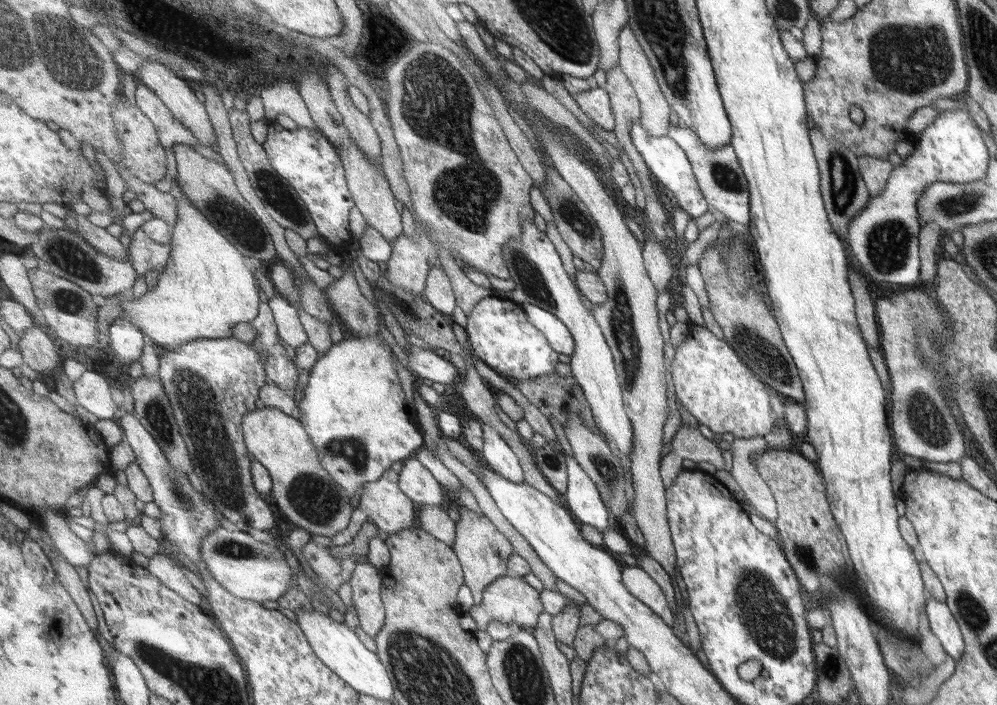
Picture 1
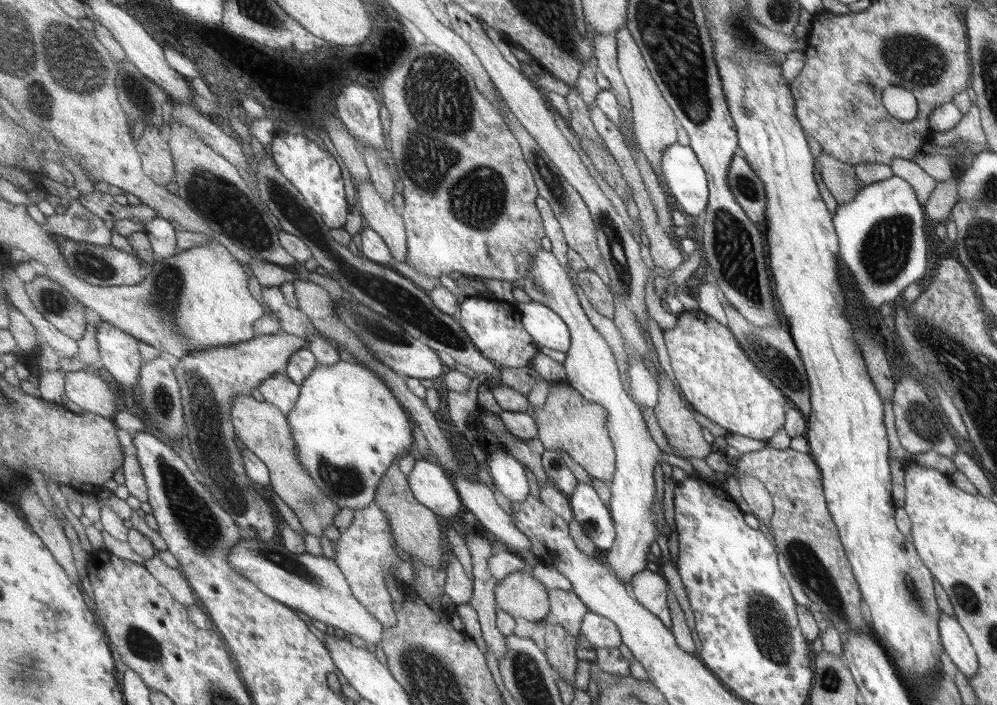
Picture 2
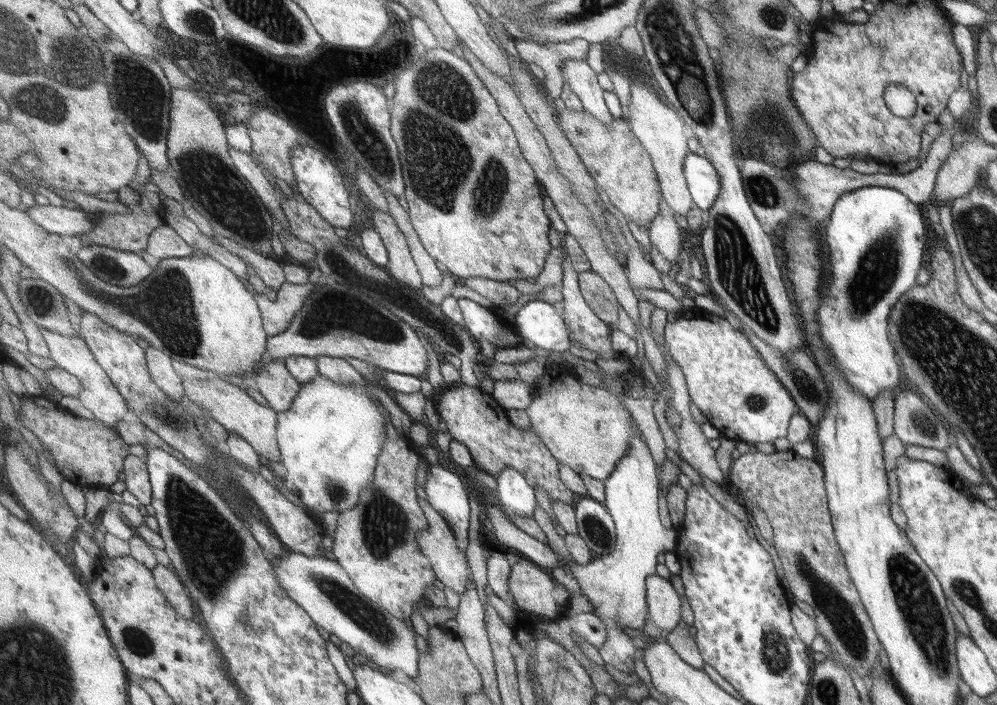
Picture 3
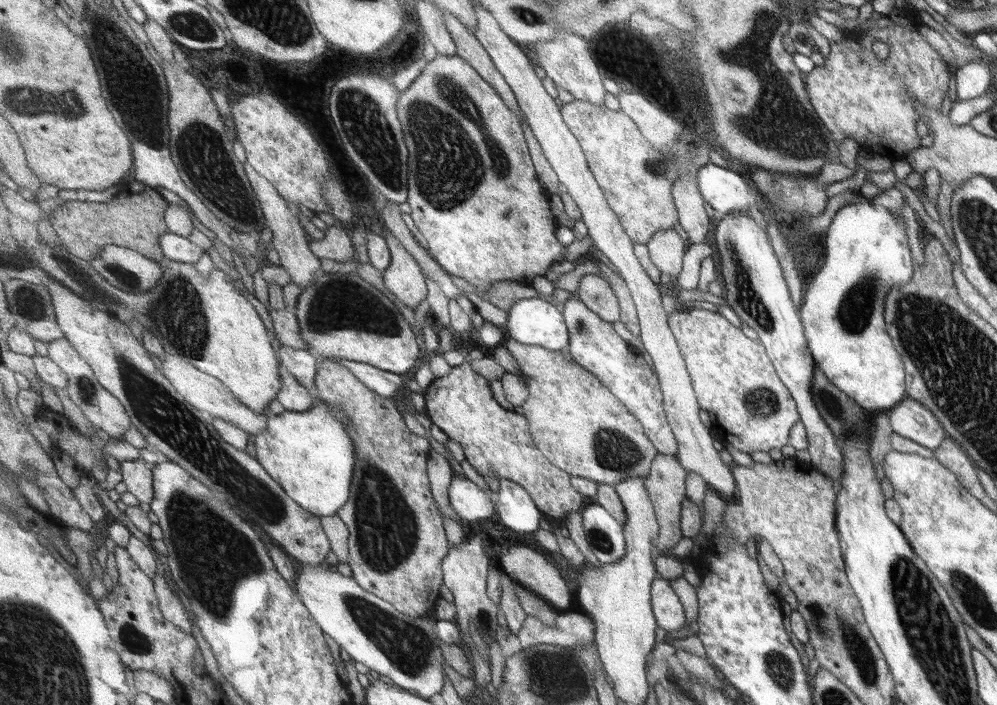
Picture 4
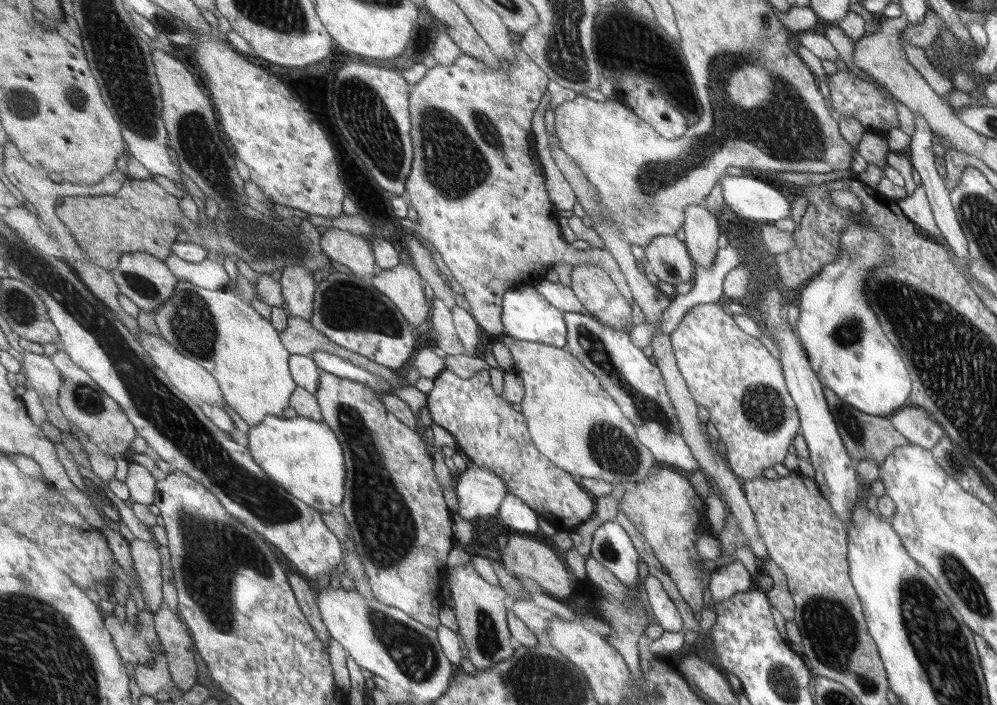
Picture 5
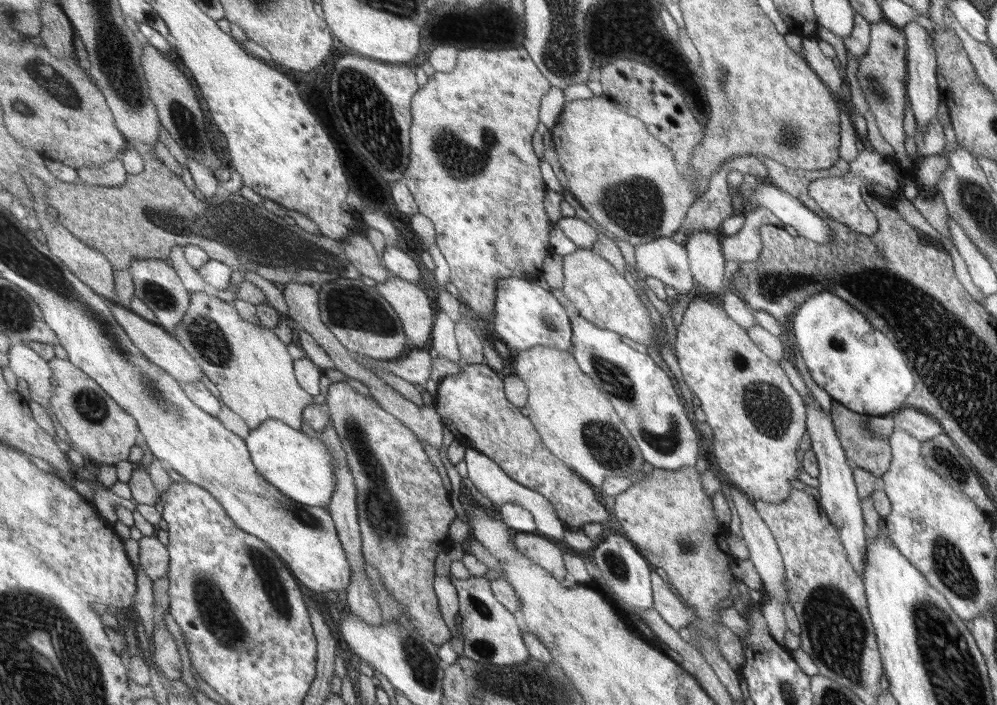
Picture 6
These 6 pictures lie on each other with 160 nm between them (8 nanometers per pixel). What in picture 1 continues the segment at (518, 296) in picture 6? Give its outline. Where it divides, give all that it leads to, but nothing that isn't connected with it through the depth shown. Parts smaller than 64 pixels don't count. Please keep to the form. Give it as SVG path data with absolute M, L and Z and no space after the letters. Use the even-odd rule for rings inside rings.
M524 304L522 307L528 314L529 320L547 336L550 345L557 352L569 357L575 354L576 340L570 328L558 316L555 316L555 313L539 308L535 304Z

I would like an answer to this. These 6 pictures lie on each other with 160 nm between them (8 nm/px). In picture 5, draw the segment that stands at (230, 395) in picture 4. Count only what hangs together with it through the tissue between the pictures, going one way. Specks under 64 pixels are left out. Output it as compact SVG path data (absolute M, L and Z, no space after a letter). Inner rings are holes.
M140 328L138 336L143 348L151 355L155 364L166 372L170 377L174 386L177 387L183 394L190 396L199 405L201 402L216 404L219 407L228 404L228 400L224 397L224 391L220 388L216 378L198 361L191 360L190 357L183 356L173 344L169 344L162 335L155 336L154 333L147 332Z

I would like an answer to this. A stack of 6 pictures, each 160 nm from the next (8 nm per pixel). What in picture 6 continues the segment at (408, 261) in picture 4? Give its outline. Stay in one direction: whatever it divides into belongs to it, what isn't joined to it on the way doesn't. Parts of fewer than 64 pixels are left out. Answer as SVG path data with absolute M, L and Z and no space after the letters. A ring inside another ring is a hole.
M391 276L375 286L402 318L410 348L427 346L434 331L436 303L417 283L399 277Z

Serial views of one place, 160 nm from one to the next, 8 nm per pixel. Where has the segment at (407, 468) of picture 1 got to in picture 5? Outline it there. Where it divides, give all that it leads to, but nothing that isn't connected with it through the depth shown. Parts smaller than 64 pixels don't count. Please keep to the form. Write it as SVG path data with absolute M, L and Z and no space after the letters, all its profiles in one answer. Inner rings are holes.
M470 461L469 467L457 476L455 492L459 514L465 520L475 520L499 513L508 488L494 472Z

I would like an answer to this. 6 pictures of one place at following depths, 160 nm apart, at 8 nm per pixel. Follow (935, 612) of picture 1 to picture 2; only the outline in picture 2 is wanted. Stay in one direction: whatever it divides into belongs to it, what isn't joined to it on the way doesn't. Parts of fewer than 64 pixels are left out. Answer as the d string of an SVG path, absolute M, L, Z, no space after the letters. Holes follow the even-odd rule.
M942 613L938 622L944 653L969 680L977 670L976 654L959 623Z

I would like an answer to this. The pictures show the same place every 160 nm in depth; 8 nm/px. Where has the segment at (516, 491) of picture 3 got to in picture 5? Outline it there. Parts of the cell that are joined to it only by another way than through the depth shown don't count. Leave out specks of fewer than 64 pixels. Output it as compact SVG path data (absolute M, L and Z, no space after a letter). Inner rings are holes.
M508 494L500 506L500 518L511 532L529 536L540 528L539 513L535 512L522 498Z

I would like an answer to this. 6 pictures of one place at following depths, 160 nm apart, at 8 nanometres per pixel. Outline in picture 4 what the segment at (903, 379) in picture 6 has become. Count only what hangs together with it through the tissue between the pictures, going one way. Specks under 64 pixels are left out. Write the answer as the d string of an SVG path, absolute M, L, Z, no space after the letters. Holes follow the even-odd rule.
M891 187L880 190L870 200L861 199L858 203L849 203L839 208L825 234L823 265L807 284L799 307L807 348L810 349L811 356L814 356L815 364L835 388L868 411L893 408L905 396L903 364L899 354L893 350L883 324L885 294L891 286L907 284L911 280L911 272L914 272L905 226L899 216L903 203L901 192Z

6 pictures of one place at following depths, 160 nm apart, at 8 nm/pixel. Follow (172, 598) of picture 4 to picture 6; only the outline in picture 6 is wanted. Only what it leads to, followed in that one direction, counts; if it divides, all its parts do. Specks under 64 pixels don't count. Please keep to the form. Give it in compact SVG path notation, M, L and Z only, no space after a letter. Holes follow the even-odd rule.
M163 621L154 622L152 640L154 656L162 672L172 680L183 678L183 664L181 664L181 652L175 636L169 632L168 624Z

